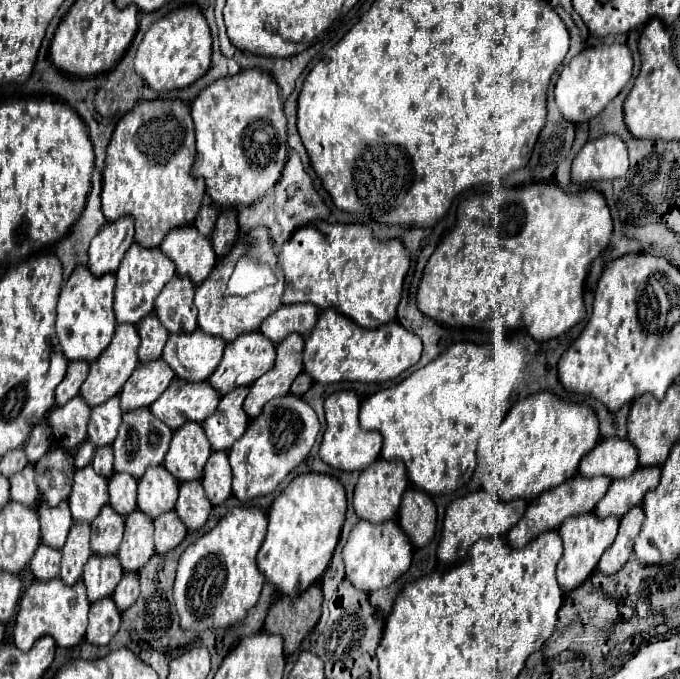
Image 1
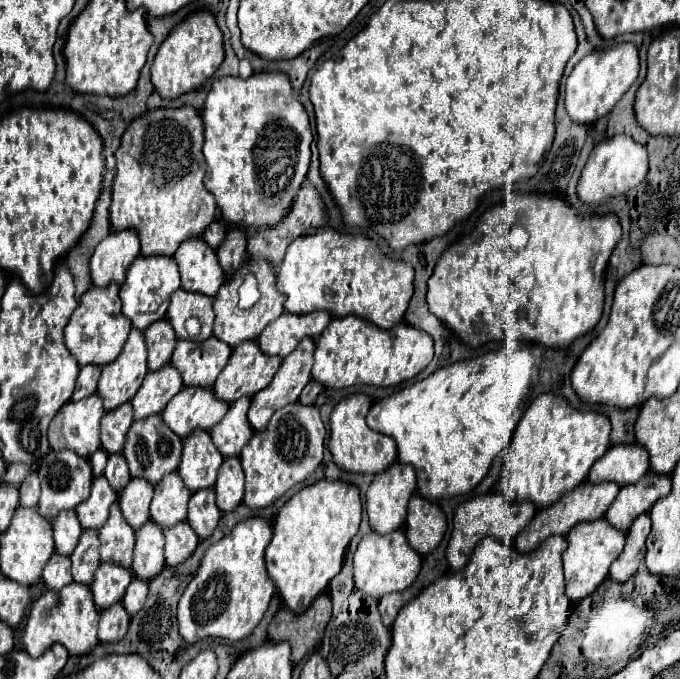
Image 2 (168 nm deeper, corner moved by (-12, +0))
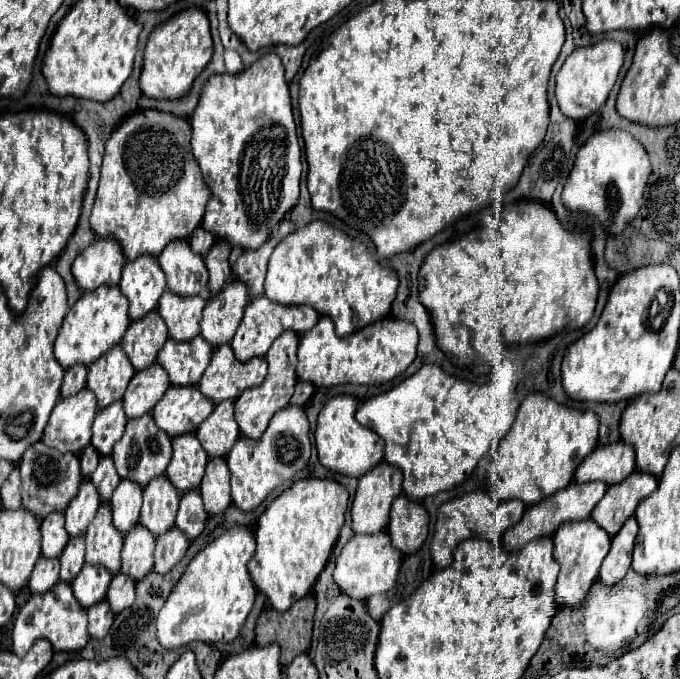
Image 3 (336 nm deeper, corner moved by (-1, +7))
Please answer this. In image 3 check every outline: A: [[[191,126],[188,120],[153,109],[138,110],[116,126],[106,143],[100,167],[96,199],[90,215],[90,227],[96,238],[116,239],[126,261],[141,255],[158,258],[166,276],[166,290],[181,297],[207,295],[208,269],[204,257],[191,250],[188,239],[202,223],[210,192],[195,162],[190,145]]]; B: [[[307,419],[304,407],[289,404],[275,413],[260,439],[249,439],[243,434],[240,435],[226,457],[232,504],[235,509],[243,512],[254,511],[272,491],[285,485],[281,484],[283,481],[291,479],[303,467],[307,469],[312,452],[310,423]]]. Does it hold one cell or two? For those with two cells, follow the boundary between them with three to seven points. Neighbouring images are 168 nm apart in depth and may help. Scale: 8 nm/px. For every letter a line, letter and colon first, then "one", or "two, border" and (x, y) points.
A: two, border (187, 240), (182, 238), (174, 239), (161, 251), (158, 257)
B: one

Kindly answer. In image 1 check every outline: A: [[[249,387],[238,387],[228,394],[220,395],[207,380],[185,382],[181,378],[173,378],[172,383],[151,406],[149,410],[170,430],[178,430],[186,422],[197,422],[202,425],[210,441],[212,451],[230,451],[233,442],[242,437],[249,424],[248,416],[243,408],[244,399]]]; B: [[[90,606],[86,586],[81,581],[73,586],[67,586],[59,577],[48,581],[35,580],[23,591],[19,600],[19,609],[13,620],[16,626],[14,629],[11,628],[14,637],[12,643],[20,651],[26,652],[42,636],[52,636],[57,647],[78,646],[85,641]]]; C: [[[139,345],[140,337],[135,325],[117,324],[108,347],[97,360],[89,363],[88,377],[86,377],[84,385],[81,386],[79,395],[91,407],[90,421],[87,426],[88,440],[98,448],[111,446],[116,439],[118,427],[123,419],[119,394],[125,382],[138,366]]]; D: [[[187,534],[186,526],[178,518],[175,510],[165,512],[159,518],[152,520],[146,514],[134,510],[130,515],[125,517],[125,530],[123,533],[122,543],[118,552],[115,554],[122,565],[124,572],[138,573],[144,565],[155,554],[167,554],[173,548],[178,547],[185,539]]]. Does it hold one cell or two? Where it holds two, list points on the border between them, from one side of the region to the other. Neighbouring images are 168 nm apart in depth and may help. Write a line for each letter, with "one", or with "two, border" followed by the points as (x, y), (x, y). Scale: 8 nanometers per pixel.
A: two, border (221, 395), (215, 411), (202, 424)
B: one
C: two, border (118, 395), (113, 395), (91, 408)
D: two, border (153, 520), (153, 536), (155, 552)

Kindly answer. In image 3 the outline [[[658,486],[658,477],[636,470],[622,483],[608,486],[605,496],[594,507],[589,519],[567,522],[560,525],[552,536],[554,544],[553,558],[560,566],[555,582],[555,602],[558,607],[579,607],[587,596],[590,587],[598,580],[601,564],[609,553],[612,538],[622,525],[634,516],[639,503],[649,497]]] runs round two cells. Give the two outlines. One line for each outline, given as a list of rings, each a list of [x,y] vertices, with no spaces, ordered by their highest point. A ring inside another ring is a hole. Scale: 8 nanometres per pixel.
[[[636,470],[622,483],[608,486],[605,496],[594,507],[590,518],[613,538],[622,525],[634,516],[639,503],[658,486],[658,477]]]
[[[589,518],[584,521],[563,523],[553,534],[552,541],[554,544],[553,558],[560,566],[554,588],[555,602],[561,608],[579,607],[594,581],[598,580],[600,567],[609,553],[612,537]]]

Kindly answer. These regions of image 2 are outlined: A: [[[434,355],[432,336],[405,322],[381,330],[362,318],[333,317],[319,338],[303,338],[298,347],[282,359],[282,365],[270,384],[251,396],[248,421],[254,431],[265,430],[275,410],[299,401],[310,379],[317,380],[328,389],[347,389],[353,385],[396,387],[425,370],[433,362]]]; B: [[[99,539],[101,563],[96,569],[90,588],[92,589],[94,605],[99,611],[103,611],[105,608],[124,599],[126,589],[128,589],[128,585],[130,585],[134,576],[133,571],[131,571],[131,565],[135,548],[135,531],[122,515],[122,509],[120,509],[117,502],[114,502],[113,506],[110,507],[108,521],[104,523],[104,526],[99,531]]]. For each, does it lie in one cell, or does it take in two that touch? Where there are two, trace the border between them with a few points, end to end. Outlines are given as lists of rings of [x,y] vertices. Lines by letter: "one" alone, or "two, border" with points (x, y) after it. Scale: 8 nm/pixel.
A: two, border (315, 340), (310, 371), (311, 378)
B: two, border (101, 562), (118, 562), (130, 568)

